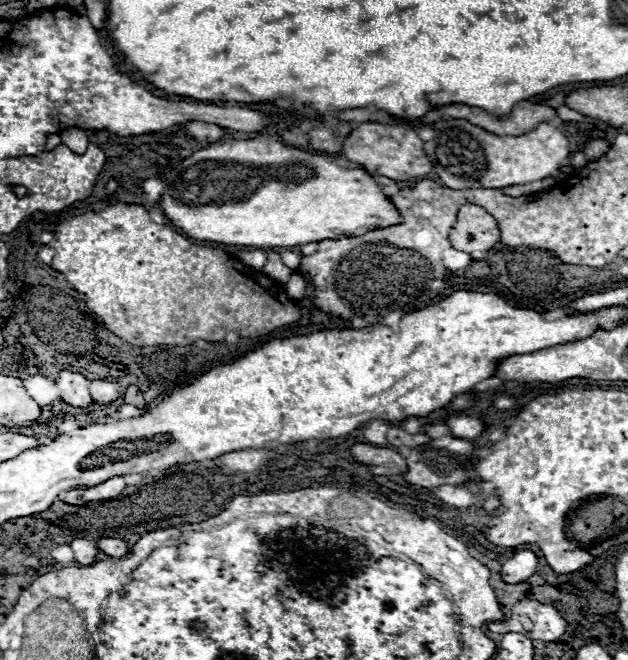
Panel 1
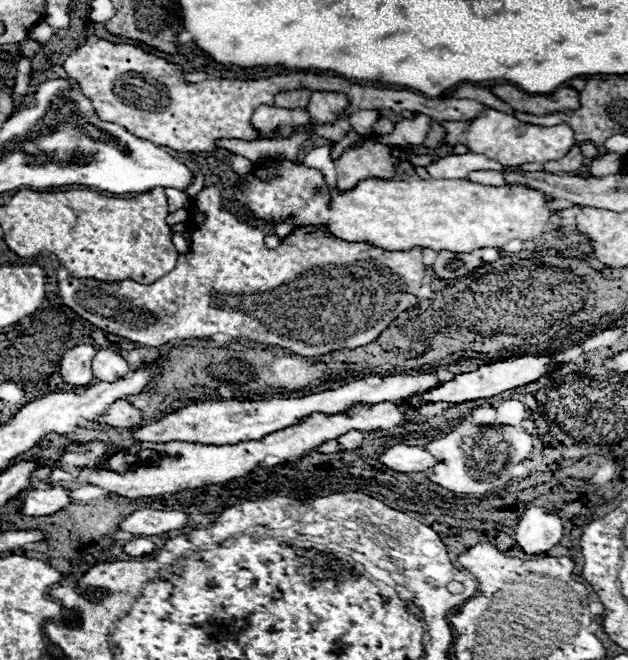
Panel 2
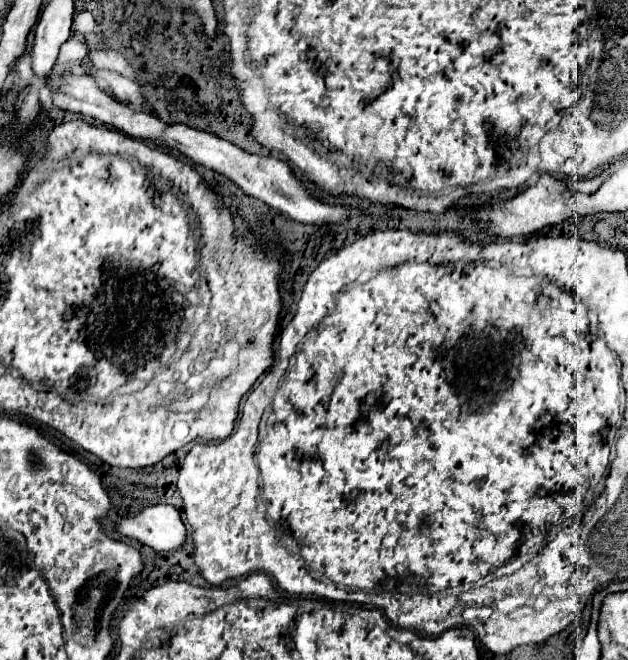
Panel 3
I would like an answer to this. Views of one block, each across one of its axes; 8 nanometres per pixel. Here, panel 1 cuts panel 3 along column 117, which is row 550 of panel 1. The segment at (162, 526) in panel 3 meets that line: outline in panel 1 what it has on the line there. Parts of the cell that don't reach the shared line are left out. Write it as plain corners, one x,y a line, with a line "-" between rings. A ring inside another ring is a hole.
522,550
522,552
514,554
502,566
500,578
502,578
502,582
508,582
508,584
520,584
520,582
526,582
526,578
530,578
536,572
536,566
538,566
536,554
530,550

